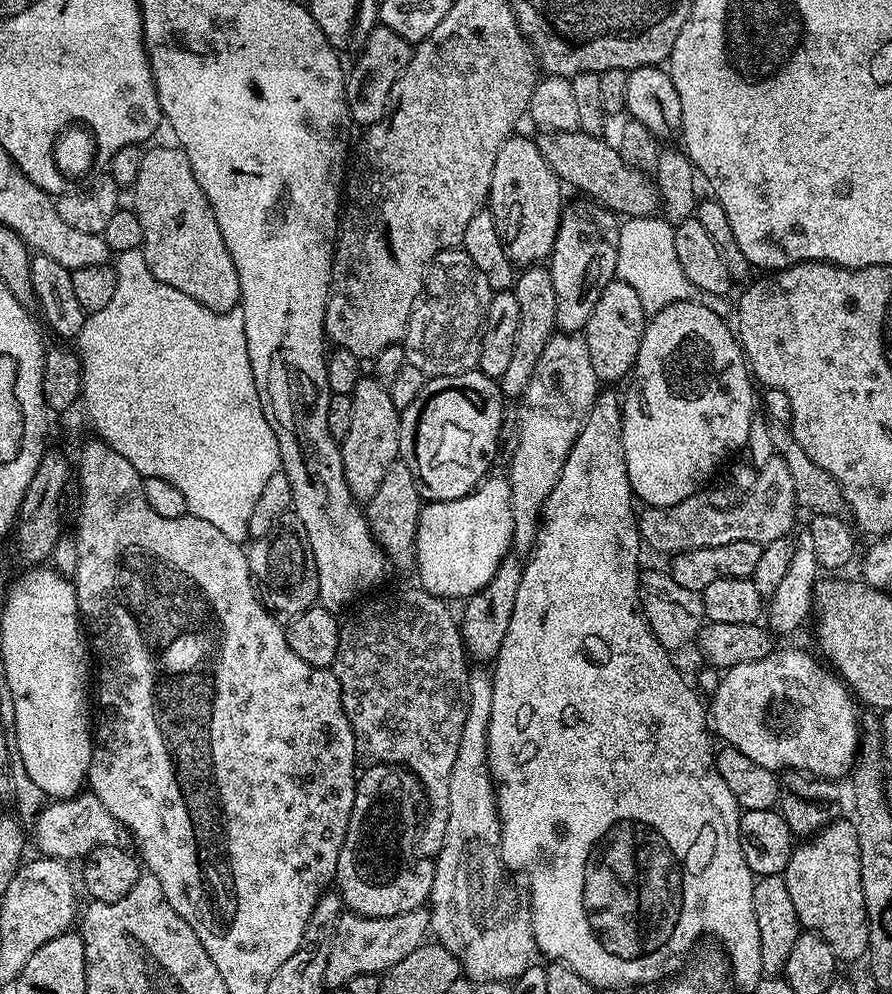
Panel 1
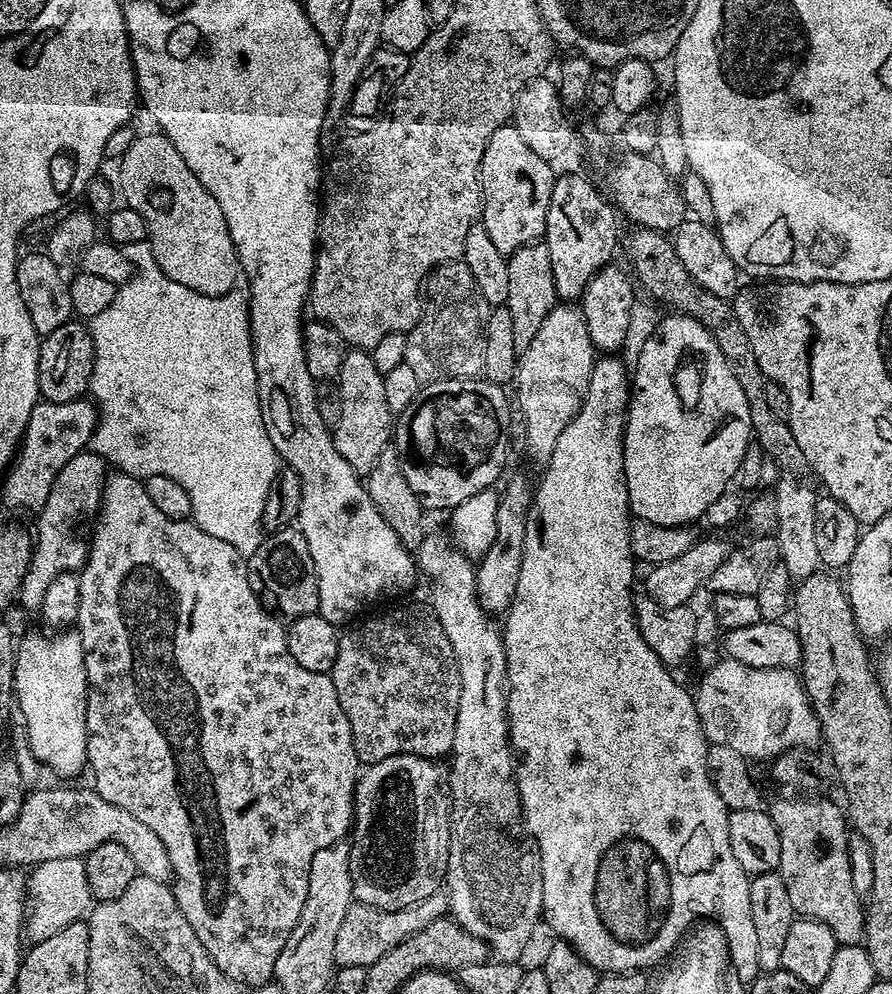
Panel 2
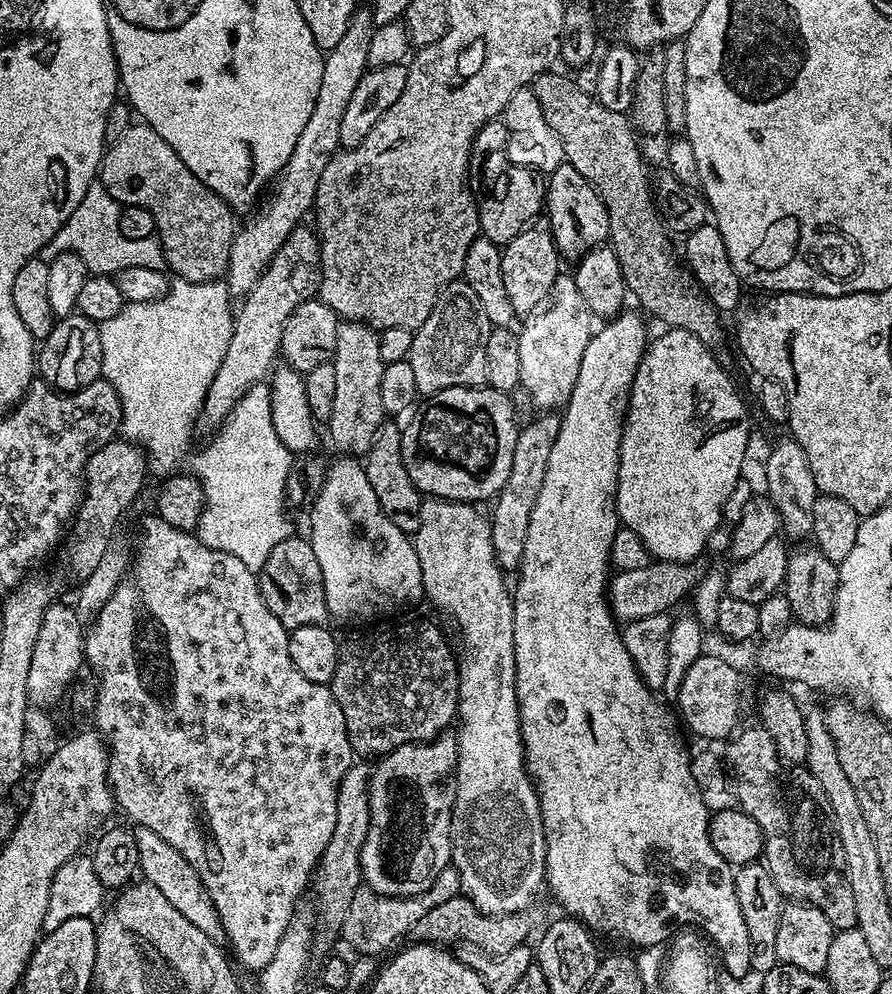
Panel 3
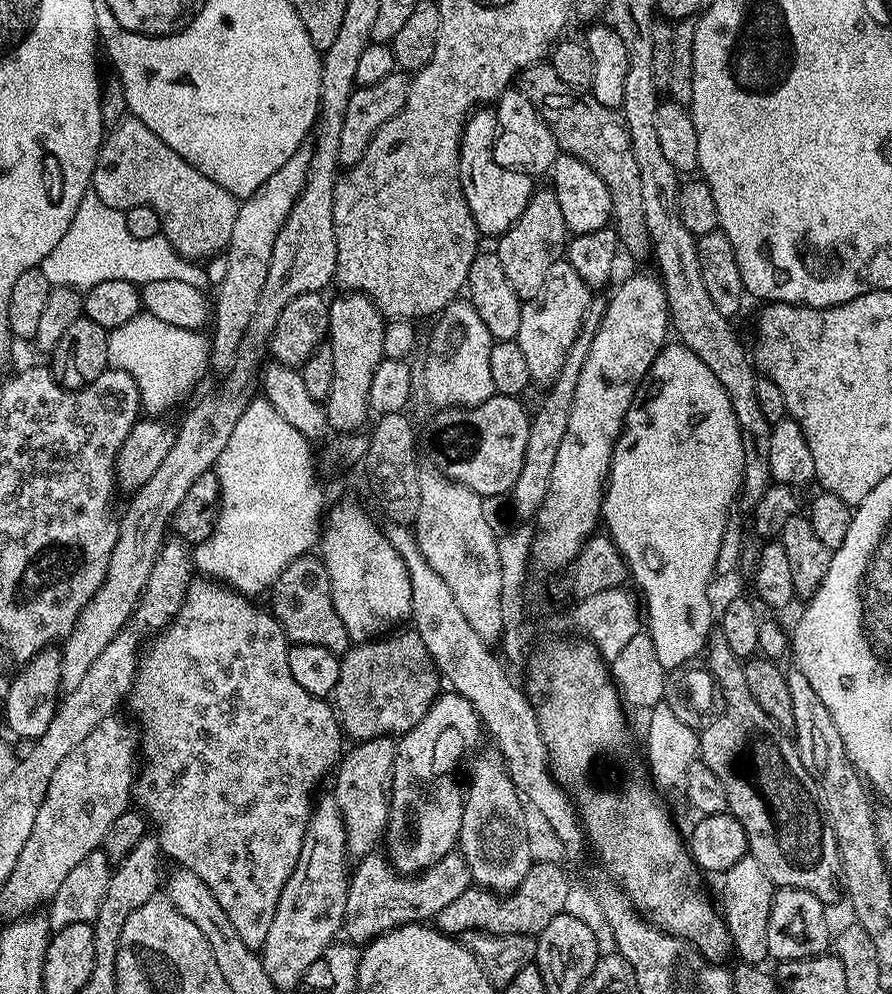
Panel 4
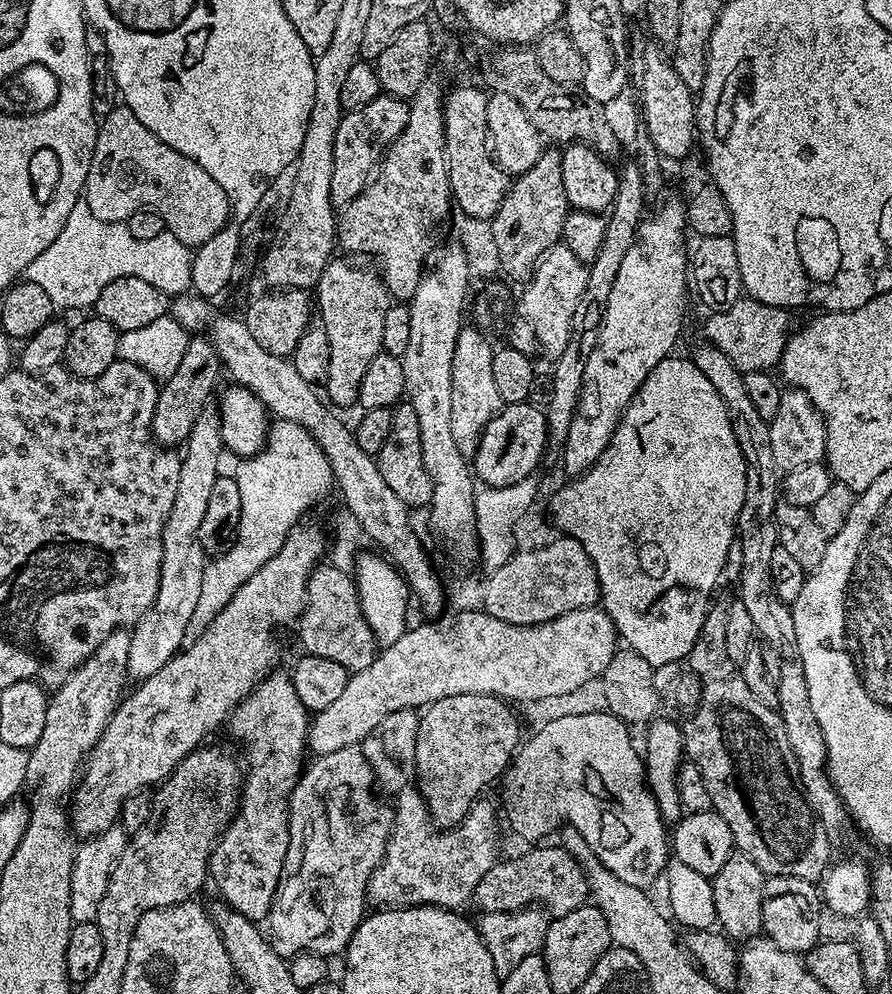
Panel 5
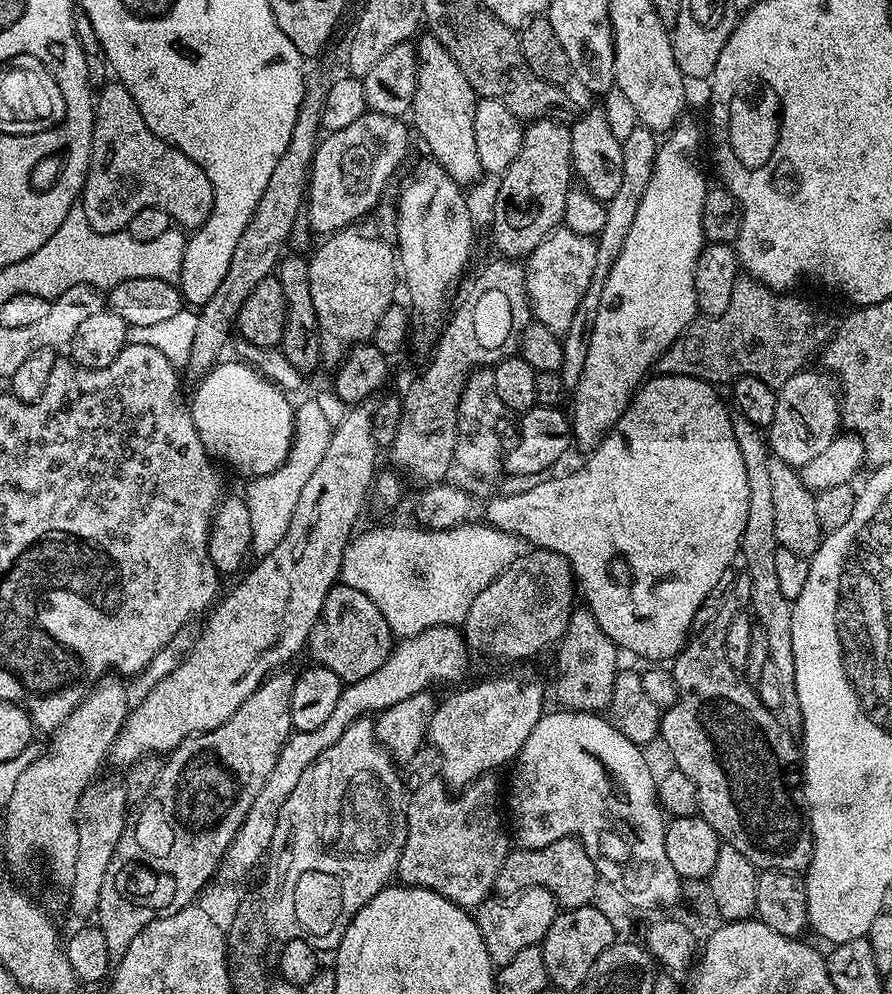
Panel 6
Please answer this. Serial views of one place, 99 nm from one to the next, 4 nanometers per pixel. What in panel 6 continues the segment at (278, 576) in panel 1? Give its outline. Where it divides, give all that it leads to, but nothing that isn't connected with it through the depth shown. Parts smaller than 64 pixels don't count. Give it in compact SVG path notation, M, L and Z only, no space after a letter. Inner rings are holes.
M337 582L326 594L326 602L322 606L316 625L308 635L307 651L321 668L334 670L338 678L345 684L353 684L362 678L370 678L382 662L392 653L394 637L386 618L382 618L382 610L370 602L362 590L354 590L343 582Z

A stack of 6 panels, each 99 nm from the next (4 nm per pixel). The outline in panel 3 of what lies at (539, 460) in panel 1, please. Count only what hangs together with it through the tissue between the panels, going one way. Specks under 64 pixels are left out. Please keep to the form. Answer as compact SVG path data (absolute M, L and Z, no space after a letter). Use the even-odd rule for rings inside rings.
M571 275L556 277L546 294L543 307L531 313L518 328L518 366L522 370L520 388L527 392L540 410L560 410L568 403L578 370L582 370L582 354L594 331L594 317L586 306L586 298L578 291Z

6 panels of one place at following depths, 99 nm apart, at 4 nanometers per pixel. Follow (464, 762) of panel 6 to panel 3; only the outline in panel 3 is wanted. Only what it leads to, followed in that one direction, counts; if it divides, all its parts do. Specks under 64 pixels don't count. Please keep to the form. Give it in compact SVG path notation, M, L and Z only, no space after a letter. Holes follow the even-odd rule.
M441 734L435 740L422 744L403 744L398 746L387 756L379 761L377 768L373 767L368 781L368 801L370 802L370 830L366 830L366 842L362 842L362 854L360 855L360 875L363 883L370 890L374 890L383 896L417 896L426 890L452 863L452 811L456 801L456 742L455 735Z

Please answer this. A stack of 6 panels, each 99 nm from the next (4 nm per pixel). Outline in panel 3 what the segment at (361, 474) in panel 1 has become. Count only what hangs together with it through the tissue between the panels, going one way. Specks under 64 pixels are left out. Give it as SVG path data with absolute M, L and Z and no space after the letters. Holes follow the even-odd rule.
M356 320L341 323L338 330L338 346L331 363L334 366L334 410L330 410L330 418L326 421L326 428L332 435L332 440L341 448L341 453L351 454L353 457L363 457L370 450L374 442L374 434L378 426L385 423L386 413L382 406L382 353L378 351L380 337L377 329L360 324Z

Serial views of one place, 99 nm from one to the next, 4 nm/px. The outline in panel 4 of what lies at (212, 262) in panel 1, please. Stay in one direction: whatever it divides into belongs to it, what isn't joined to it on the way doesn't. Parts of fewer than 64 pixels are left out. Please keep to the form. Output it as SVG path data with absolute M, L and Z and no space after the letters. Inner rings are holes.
M135 118L121 120L105 135L100 153L96 155L90 188L98 194L98 198L120 206L149 204L158 214L162 235L172 243L174 250L178 250L178 254L187 260L197 262L204 262L207 256L212 256L215 252L223 253L227 249L230 234L234 231L234 218L238 218L240 209L237 197L222 190L218 182L210 182L206 174L194 170L194 166L190 166L186 158L174 154L174 150L170 150L170 146L166 146L166 142L162 142L162 138L154 134L154 130Z

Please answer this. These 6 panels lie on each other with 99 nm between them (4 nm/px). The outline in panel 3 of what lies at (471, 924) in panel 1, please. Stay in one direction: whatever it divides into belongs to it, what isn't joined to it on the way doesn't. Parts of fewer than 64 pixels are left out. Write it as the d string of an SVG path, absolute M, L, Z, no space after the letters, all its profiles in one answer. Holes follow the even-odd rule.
M428 498L420 505L420 525L414 533L414 543L418 554L418 566L422 570L422 582L427 603L441 608L456 623L460 631L460 640L464 643L464 653L458 656L460 673L460 699L458 701L458 739L456 742L456 801L452 811L452 863L451 867L458 870L460 891L474 902L479 912L488 916L509 916L512 912L523 912L529 907L532 895L546 884L544 863L546 862L546 842L544 841L544 819L540 813L540 797L528 776L524 762L524 741L520 739L520 707L516 701L516 659L514 658L514 599L513 593L504 585L505 573L499 562L494 558L494 542L490 538L492 525L489 517L479 512L479 507L462 500L438 500Z

